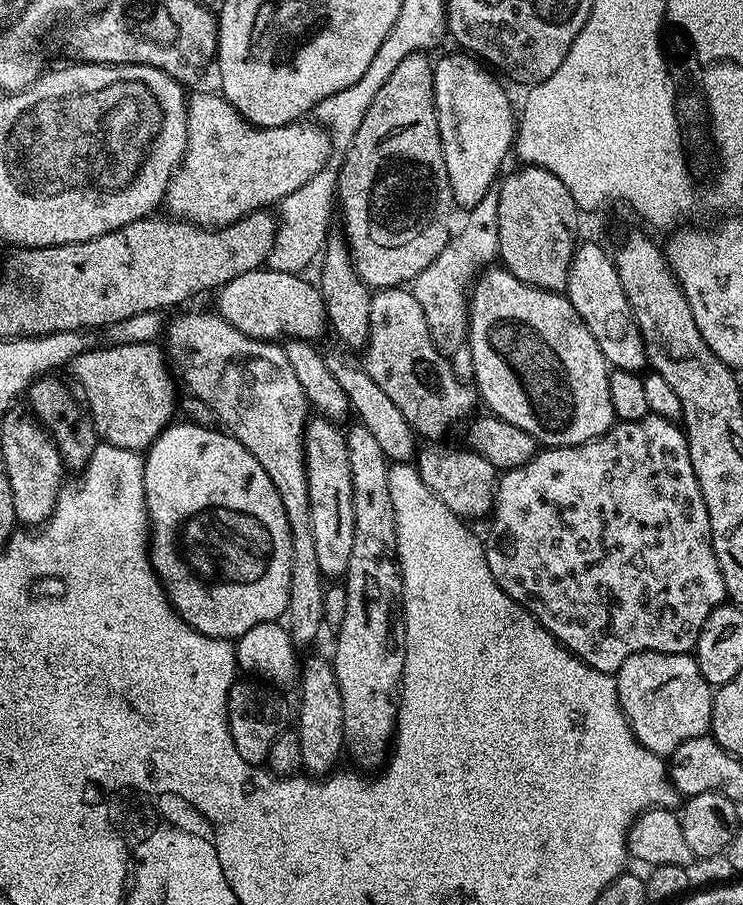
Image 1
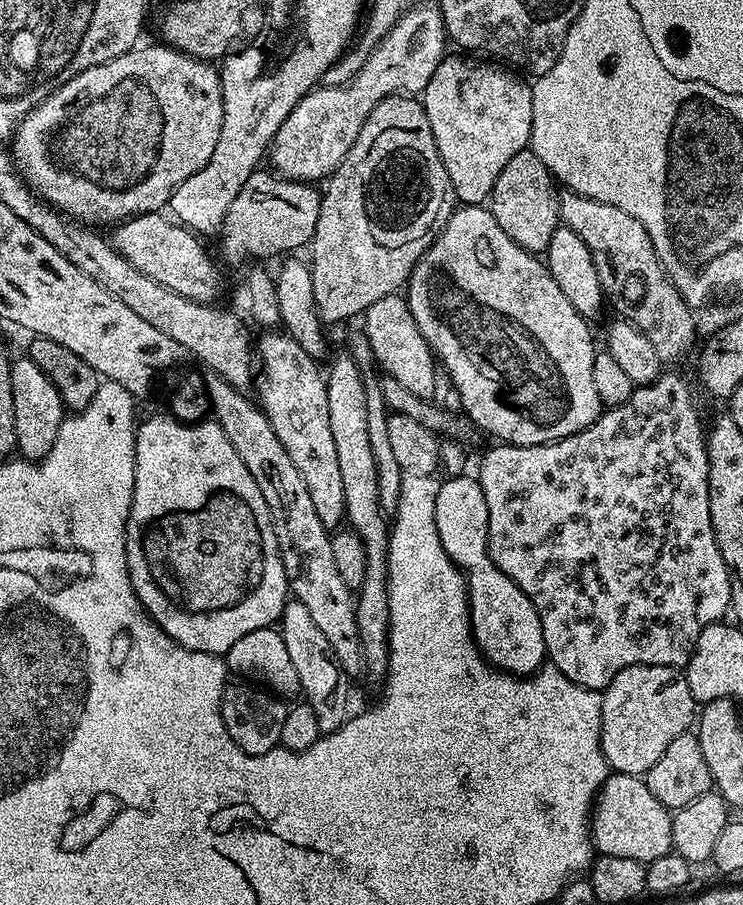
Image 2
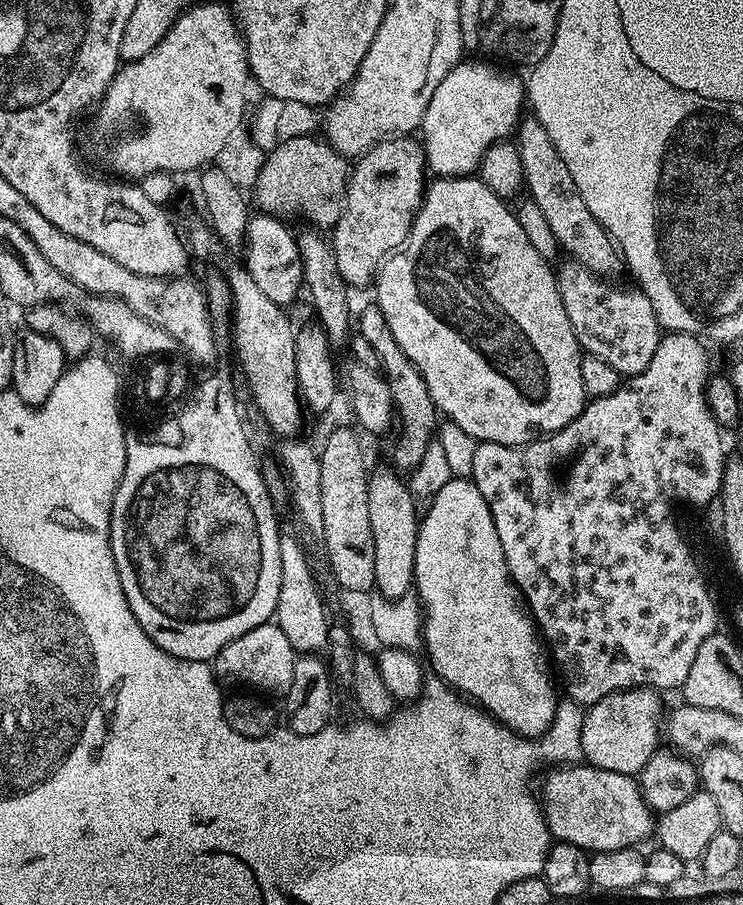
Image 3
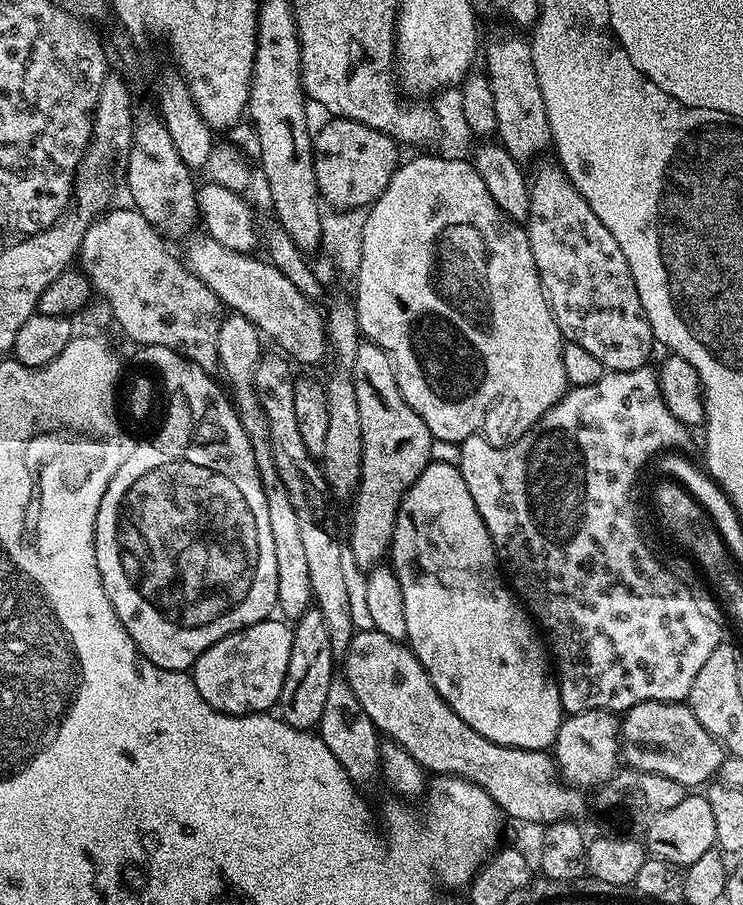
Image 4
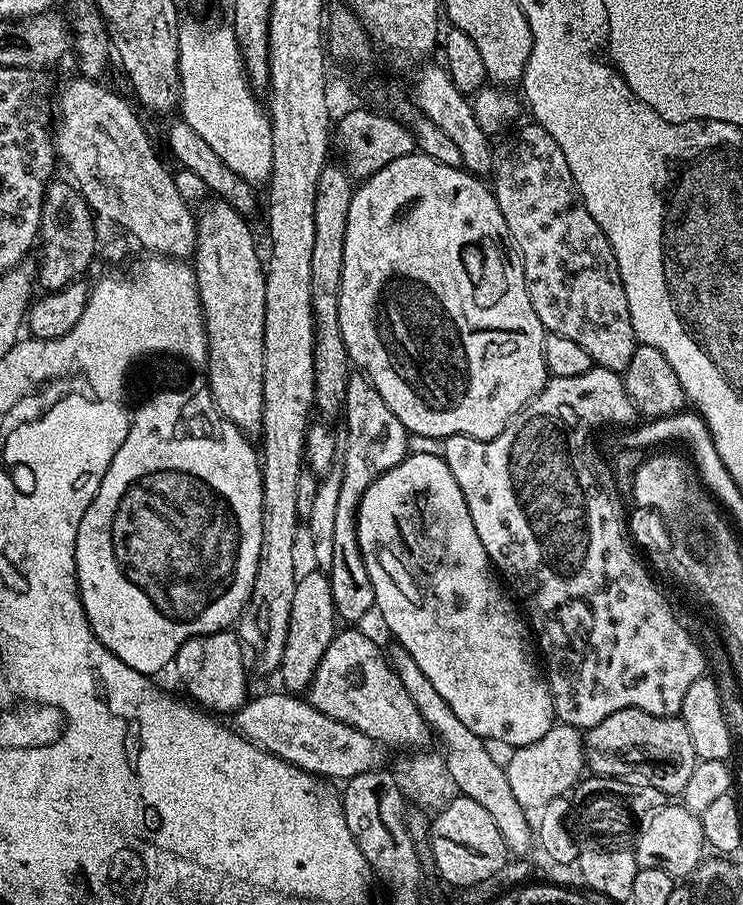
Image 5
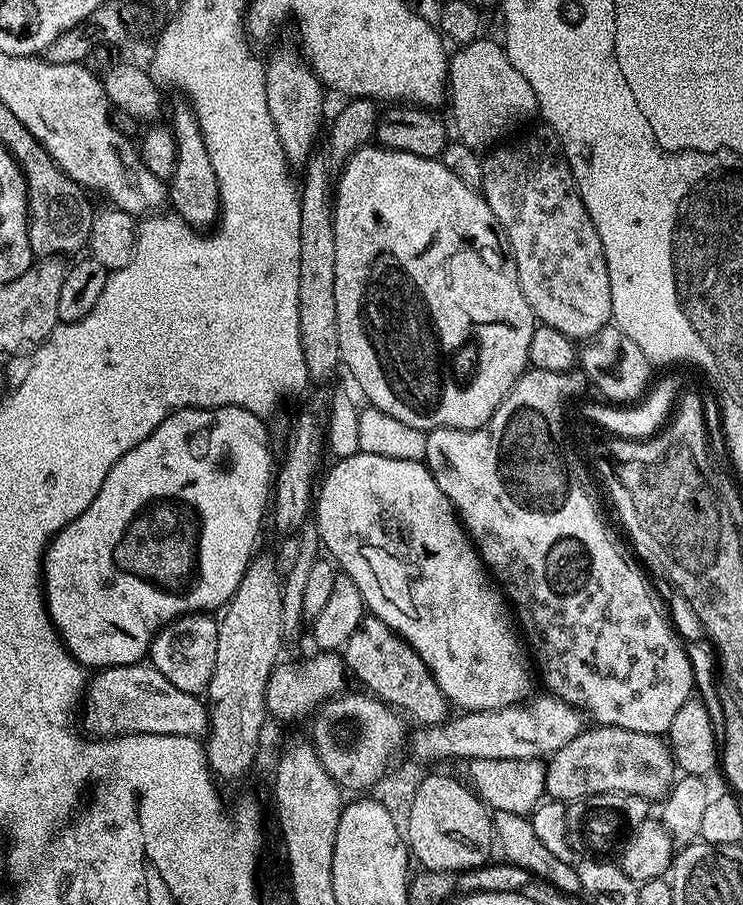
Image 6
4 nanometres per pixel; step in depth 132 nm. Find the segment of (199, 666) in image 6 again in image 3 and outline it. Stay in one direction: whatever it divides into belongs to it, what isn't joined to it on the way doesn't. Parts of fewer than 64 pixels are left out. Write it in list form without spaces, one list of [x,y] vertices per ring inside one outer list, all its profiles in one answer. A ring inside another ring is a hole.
[[[269,622],[262,626],[254,626],[254,630],[246,630],[246,634],[242,634],[242,638],[234,638],[234,642],[230,642],[227,648],[217,654],[214,671],[217,681],[223,682],[225,685],[227,685],[226,683],[241,684],[244,687],[241,689],[255,690],[260,694],[268,694],[264,692],[286,694],[290,690],[290,682],[294,682],[294,666],[297,655],[296,649],[290,646],[286,634],[282,634],[282,630],[278,630],[276,623]]]

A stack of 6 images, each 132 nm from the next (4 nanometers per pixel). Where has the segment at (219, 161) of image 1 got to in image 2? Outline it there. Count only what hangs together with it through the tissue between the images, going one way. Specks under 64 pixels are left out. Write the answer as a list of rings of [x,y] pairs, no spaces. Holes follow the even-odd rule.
[[[417,6],[405,12],[379,44],[369,51],[372,53],[364,69],[349,84],[340,84],[337,88],[317,86],[297,102],[294,110],[290,110],[286,122],[282,122],[278,134],[272,139],[271,167],[290,180],[320,182],[331,176],[342,158],[346,158],[350,146],[354,146],[370,110],[374,110],[378,102],[397,95],[401,90],[408,94],[423,93],[446,55],[444,44],[444,16],[439,7]]]

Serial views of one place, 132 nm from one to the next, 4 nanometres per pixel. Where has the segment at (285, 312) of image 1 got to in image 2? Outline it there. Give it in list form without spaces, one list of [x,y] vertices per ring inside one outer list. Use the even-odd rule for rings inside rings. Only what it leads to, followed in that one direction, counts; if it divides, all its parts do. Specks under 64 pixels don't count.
[[[147,212],[119,221],[111,229],[112,247],[134,267],[142,270],[142,274],[154,278],[154,282],[162,282],[162,286],[182,294],[182,298],[197,300],[199,304],[212,304],[220,292],[220,272],[216,269],[215,262],[200,245],[202,240],[197,233],[165,216],[160,212]]]

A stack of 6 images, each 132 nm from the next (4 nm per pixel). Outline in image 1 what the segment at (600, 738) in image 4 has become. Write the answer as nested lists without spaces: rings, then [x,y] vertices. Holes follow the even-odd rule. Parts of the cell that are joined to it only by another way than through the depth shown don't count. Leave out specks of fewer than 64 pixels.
[[[639,652],[630,654],[626,662],[615,672],[618,702],[624,712],[636,741],[655,756],[669,757],[673,750],[690,738],[709,735],[712,727],[713,685],[702,678],[698,662],[692,654],[666,654],[665,652]]]

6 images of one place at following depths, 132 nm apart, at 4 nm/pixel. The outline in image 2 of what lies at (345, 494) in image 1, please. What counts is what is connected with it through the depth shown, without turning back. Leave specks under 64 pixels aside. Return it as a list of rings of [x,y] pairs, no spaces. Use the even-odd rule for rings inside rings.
[[[268,330],[264,337],[258,340],[258,364],[264,367],[264,377],[260,380],[259,407],[264,409],[270,426],[274,426],[274,434],[286,446],[286,452],[294,462],[294,466],[305,478],[306,486],[322,526],[329,530],[336,530],[345,523],[345,494],[343,493],[342,472],[339,467],[338,450],[335,449],[334,434],[330,427],[330,408],[327,401],[327,377],[312,355],[306,353],[302,346],[280,330]]]

